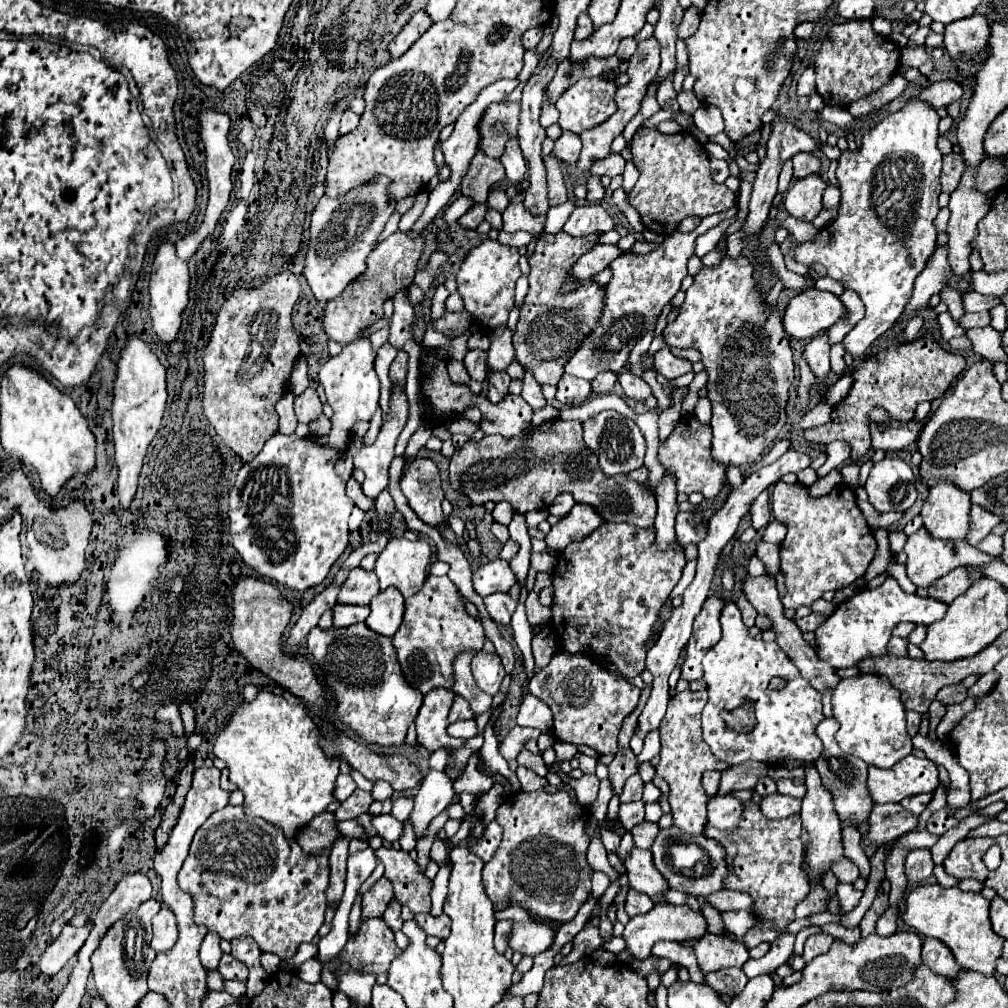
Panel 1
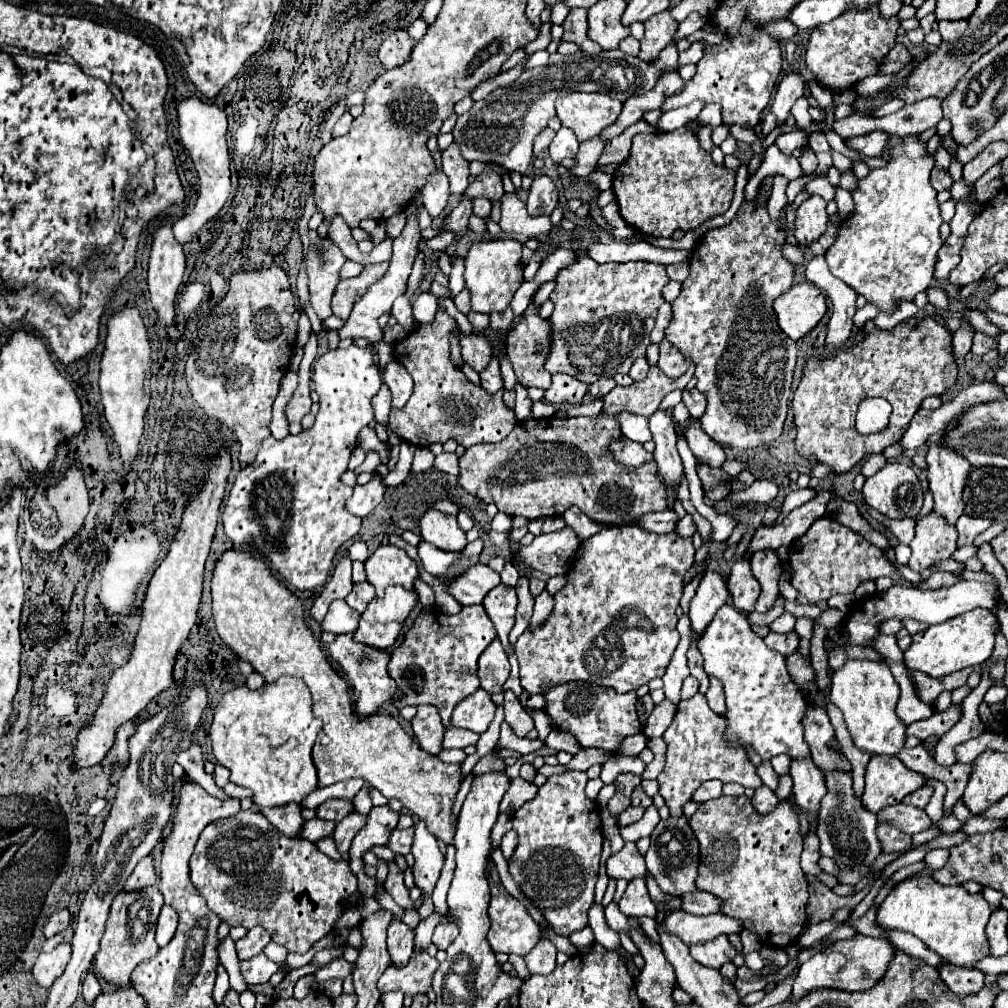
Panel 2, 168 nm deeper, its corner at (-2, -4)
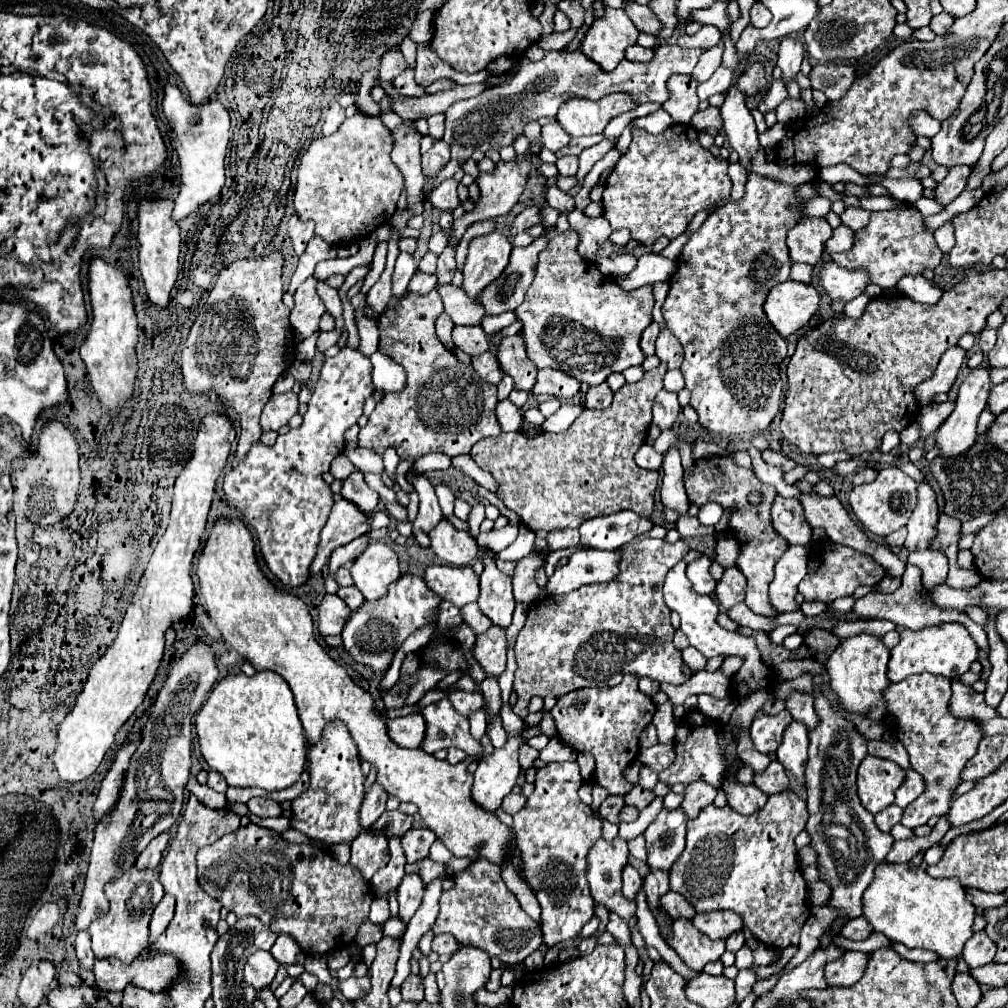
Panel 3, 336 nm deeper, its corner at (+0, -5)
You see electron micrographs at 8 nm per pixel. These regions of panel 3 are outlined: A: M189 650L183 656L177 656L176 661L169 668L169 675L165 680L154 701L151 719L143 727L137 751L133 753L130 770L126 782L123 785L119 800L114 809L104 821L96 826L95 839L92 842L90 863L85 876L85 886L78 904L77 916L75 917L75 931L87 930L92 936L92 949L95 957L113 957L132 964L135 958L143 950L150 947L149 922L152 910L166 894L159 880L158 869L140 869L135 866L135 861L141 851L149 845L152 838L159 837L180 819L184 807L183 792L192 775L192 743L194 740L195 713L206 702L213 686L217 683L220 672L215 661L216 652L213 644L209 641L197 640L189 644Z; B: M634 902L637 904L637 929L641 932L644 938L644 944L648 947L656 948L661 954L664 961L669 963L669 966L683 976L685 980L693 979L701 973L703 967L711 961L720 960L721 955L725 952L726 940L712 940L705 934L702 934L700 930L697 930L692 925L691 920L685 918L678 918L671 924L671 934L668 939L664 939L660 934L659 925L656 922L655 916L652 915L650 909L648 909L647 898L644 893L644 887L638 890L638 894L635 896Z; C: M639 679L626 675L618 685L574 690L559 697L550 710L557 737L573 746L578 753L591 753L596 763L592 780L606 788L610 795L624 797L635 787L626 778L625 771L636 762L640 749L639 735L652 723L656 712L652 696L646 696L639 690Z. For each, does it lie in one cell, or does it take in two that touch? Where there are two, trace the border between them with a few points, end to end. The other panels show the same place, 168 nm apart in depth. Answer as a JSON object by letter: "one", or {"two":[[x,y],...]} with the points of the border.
{"A":{"two":[[134,865],[128,866],[103,887],[107,909],[87,929]]},"B":{"two":[[666,939],[666,943],[674,952],[687,965],[698,972]]},"C":"one"}

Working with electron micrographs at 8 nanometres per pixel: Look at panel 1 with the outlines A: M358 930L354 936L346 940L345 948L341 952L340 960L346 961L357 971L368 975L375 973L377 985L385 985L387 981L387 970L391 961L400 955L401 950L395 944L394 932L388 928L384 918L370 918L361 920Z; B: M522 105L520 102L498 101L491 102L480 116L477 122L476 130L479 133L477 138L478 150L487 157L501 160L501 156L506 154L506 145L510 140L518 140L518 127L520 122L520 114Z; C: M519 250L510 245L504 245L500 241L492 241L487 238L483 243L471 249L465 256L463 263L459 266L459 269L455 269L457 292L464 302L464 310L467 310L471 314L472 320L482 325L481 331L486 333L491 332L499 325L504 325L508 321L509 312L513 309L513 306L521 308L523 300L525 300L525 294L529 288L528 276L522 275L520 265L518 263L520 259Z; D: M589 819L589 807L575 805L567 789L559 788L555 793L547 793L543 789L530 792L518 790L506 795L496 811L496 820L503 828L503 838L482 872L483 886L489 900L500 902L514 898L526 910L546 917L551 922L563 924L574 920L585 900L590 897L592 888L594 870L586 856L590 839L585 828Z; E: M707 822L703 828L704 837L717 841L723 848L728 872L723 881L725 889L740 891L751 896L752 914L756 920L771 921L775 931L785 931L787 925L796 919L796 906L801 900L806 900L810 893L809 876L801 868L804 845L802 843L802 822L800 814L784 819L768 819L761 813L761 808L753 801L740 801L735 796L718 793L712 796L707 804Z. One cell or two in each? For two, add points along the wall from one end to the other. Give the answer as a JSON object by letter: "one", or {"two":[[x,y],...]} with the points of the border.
{"A":"one","B":"one","C":{"two":[[521,274],[515,282],[515,305]]},"D":"one","E":{"two":[[742,802],[738,823],[732,829],[720,830],[708,821]]}}

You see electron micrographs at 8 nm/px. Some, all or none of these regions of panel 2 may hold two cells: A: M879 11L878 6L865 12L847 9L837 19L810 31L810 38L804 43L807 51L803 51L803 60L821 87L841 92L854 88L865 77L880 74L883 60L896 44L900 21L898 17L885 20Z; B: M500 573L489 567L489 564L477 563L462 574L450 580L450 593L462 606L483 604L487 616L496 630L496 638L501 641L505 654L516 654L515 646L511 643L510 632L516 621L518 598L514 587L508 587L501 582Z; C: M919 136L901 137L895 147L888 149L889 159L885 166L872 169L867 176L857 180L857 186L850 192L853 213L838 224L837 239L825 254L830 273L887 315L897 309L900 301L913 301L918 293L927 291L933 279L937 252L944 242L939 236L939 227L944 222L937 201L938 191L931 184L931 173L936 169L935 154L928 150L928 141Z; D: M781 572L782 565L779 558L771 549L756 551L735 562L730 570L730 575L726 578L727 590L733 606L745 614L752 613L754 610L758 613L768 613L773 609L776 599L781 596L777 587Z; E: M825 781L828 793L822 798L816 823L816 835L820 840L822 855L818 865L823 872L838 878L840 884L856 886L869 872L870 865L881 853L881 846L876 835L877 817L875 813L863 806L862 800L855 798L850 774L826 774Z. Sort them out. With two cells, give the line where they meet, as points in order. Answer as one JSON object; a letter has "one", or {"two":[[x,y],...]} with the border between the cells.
{"A":"one","B":{"two":[[502,584],[497,583],[484,596],[482,603]]},"C":"one","D":{"two":[[748,555],[749,568],[760,584],[761,590],[753,605],[754,609]]},"E":{"two":[[822,856],[829,856],[836,863],[839,869],[838,877]]}}

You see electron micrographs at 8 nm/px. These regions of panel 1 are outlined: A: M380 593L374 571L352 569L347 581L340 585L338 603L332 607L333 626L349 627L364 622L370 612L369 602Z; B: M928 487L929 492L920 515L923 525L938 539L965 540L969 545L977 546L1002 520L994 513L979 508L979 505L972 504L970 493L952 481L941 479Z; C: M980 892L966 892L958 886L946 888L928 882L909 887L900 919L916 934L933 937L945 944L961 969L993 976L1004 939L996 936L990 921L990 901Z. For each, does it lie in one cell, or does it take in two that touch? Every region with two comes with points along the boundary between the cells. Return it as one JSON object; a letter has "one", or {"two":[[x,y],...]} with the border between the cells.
{"A":{"two":[[338,602],[353,604],[367,606]]},"B":{"two":[[972,504],[967,513],[969,524],[964,536],[965,539]]},"C":"one"}

